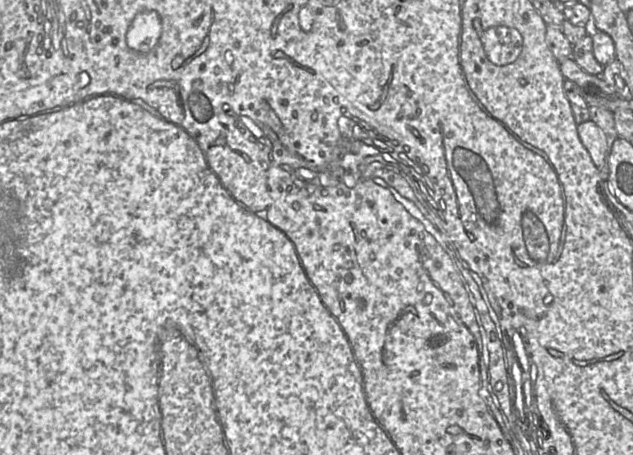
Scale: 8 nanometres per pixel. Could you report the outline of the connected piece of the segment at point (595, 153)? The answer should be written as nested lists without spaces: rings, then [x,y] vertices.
[[[587,121],[577,125],[577,132],[593,163],[600,170],[603,180],[606,181],[608,177],[607,157],[610,147],[604,130],[598,124]]]

